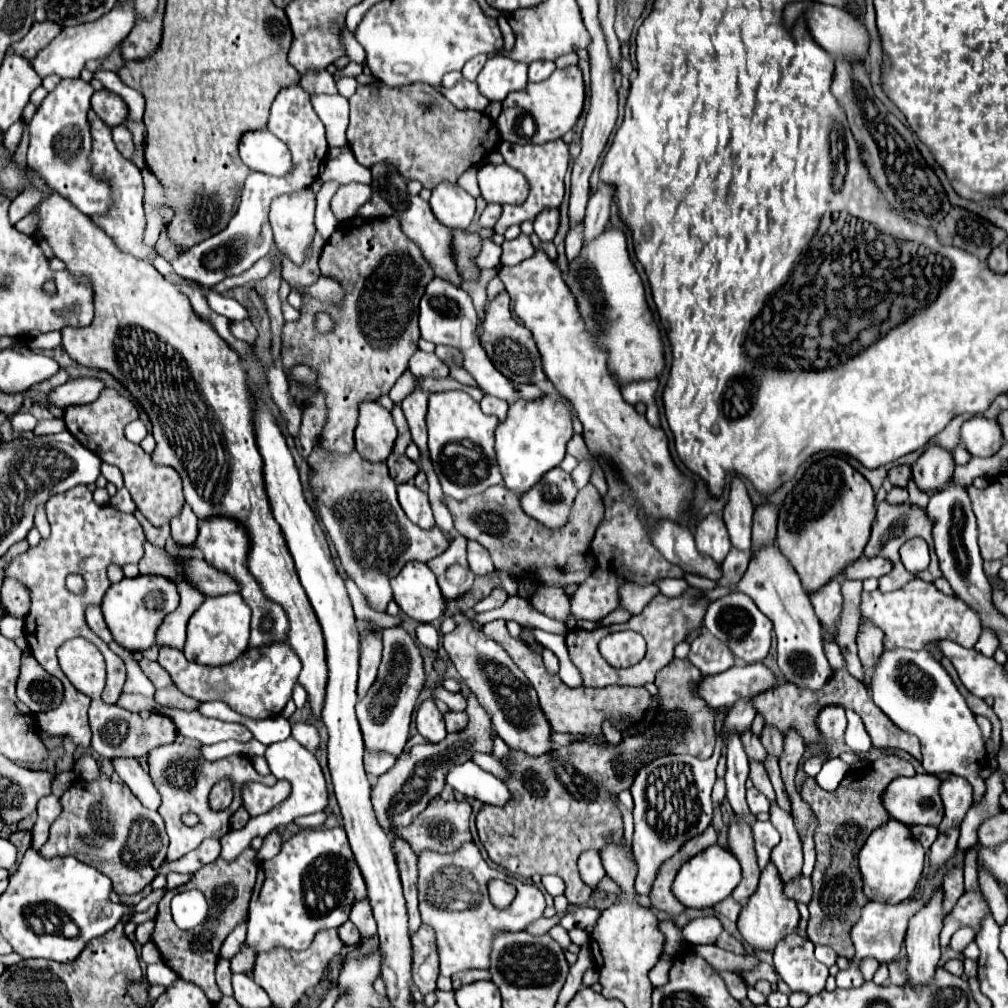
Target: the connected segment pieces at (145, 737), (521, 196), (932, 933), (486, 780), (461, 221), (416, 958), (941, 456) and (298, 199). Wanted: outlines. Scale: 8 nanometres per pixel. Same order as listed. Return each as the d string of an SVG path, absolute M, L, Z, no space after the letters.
M100 696L92 698L90 710L90 728L92 728L92 750L98 752L102 758L126 756L126 758L146 758L150 750L172 744L176 740L176 726L174 722L158 712L152 712L148 718L142 718L138 712L130 712L120 706L106 704Z
M484 164L478 170L482 198L494 204L522 204L530 194L526 178L508 164Z
M936 890L926 906L912 916L906 932L908 952L908 984L924 986L930 984L940 962L938 934L942 930L942 890Z
M472 760L464 764L454 764L446 772L446 784L464 796L472 796L484 804L502 806L510 800L506 784L494 774L482 770Z
M442 182L432 190L430 208L440 224L450 230L466 230L474 218L476 202L458 184Z
M422 924L420 930L412 936L412 980L422 994L436 990L438 954L434 950L434 930Z
M928 446L912 466L912 480L926 494L942 490L952 480L952 474L954 474L952 454L940 446Z
M306 188L304 192L280 196L278 200L272 202L272 208L270 208L270 224L272 224L272 230L274 230L276 248L280 250L282 256L290 258L296 266L302 266L306 262L308 252L312 248L312 242L314 242L314 234L316 234L314 204L316 204L316 198L314 198L312 190Z

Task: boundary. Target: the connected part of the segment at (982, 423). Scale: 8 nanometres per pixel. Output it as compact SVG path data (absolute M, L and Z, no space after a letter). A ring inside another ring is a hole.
M972 416L970 420L966 420L962 424L960 438L966 450L978 458L992 456L1004 444L1004 438L996 420L988 420L984 416Z

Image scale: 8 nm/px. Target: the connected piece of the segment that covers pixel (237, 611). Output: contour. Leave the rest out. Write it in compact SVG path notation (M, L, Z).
M224 594L216 598L204 598L200 608L188 622L188 640L184 656L190 662L206 666L224 666L234 662L248 648L250 636L250 608L238 594Z

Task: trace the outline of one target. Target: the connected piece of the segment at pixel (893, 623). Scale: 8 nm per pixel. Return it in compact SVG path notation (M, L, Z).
M912 580L910 584L902 586L896 592L862 592L862 604L860 604L860 618L870 620L872 624L878 624L884 632L884 650L892 648L908 648L908 650L930 650L930 654L940 658L940 650L934 648L940 640L952 640L964 648L974 648L978 642L980 628L980 616L964 604L958 596L946 596L942 594L934 584Z

